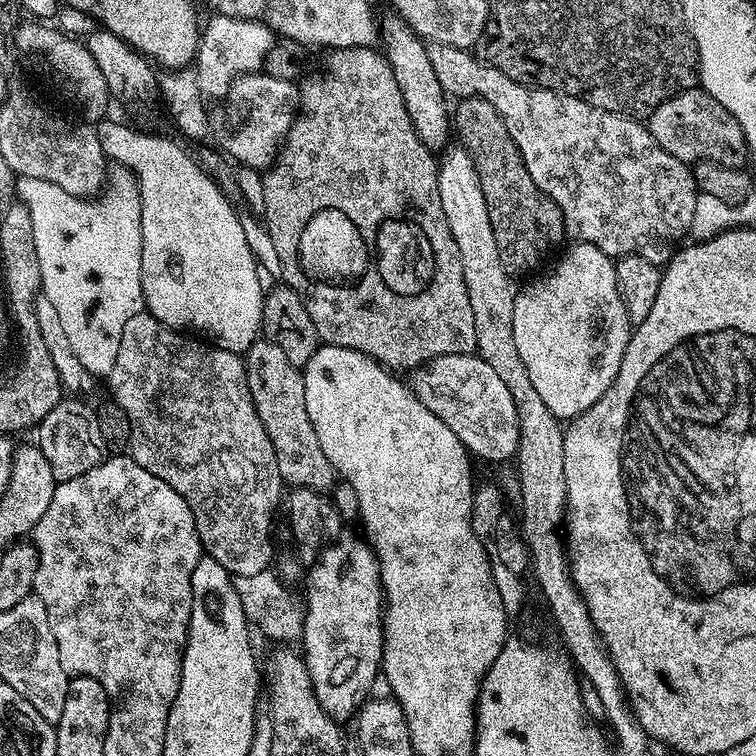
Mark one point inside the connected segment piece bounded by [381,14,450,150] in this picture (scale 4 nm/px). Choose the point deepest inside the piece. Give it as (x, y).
(426, 102)

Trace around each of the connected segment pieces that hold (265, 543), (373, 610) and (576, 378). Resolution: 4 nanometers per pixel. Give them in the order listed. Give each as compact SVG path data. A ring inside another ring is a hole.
M147 310L134 314L122 330L118 358L114 358L106 384L112 391L109 392L111 399L116 400L130 418L132 459L182 494L186 506L190 506L194 514L201 549L214 558L214 562L226 566L233 577L262 574L273 567L272 515L276 512L276 503L282 500L278 458L254 410L243 359L230 350L203 342L208 343L175 328L167 328Z
M341 535L332 541L331 544L319 549L316 561L312 564L312 569L307 569L306 580L308 576L308 585L305 586L302 599L304 606L304 635L302 637L302 655L304 664L310 670L310 682L314 682L314 694L318 694L318 702L322 706L322 710L326 710L326 714L337 722L343 720L351 721L359 712L361 704L369 699L371 683L377 673L381 671L382 661L384 659L384 584L380 580L380 567L376 561L376 555L372 552L372 547L368 545L363 535L356 536Z
M576 242L571 246L573 248L545 276L530 281L524 289L521 287L514 298L514 350L518 350L534 390L538 390L542 402L546 402L546 410L561 422L575 420L610 390L633 329L618 294L613 257L593 244Z

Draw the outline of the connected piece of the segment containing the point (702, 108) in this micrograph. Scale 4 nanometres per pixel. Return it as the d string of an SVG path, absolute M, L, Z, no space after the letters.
M697 86L679 92L674 98L662 102L657 108L651 109L647 117L646 127L648 133L666 150L666 154L676 156L685 162L709 160L718 162L722 166L731 168L744 168L746 164L746 145L742 126L710 94Z

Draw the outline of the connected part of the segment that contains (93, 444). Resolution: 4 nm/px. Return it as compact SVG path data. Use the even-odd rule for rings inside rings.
M62 398L46 418L35 429L38 446L42 454L46 454L46 462L50 462L50 470L59 482L78 478L78 474L86 474L86 470L94 470L106 459L106 449L102 442L102 433L98 431L98 418L95 407L80 398Z

